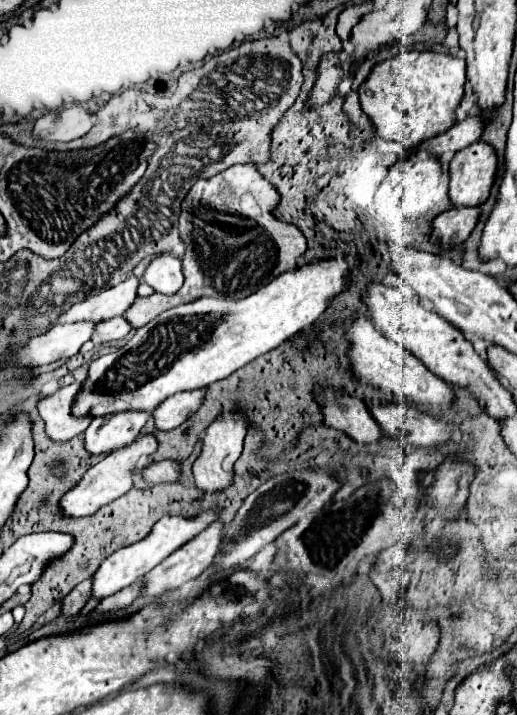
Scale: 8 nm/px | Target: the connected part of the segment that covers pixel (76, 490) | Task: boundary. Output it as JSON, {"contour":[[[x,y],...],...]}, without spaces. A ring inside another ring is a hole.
{"contour":[[[146,435],[146,437],[140,437],[134,445],[124,447],[124,451],[114,451],[114,453],[106,455],[106,459],[102,459],[98,465],[94,465],[86,471],[86,475],[80,479],[80,483],[76,487],[72,487],[68,493],[62,495],[62,499],[58,503],[60,513],[64,517],[92,515],[102,505],[122,497],[124,493],[128,493],[128,489],[132,489],[132,481],[136,477],[136,475],[132,475],[132,467],[140,467],[142,461],[154,451],[156,451],[156,439],[152,435]]]}

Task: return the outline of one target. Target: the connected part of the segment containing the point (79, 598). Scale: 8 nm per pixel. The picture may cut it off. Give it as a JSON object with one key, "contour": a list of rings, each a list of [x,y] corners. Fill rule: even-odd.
{"contour":[[[82,581],[78,583],[64,599],[62,599],[62,611],[60,615],[64,617],[70,617],[70,615],[76,615],[88,601],[88,591],[90,591],[90,583],[88,581]]]}

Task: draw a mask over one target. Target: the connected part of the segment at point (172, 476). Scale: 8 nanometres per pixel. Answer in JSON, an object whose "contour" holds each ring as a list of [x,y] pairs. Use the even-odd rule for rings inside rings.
{"contour":[[[162,459],[146,465],[138,471],[138,475],[152,485],[164,485],[164,483],[176,483],[180,479],[180,461],[174,459]]]}

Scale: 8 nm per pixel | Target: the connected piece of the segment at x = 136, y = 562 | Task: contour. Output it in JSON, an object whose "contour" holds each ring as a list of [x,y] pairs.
{"contour":[[[206,511],[206,515],[200,515],[196,519],[184,519],[184,517],[162,517],[152,533],[128,547],[122,547],[118,551],[114,551],[110,557],[106,557],[102,561],[102,565],[96,569],[96,573],[92,575],[92,599],[102,601],[104,597],[110,597],[114,593],[118,593],[120,589],[136,583],[138,579],[142,579],[152,567],[156,567],[156,563],[160,563],[160,559],[164,559],[164,555],[170,555],[172,551],[176,551],[176,547],[182,547],[186,541],[190,541],[196,533],[200,533],[202,529],[206,529],[210,523],[214,523],[218,519],[218,515],[214,511]]]}

